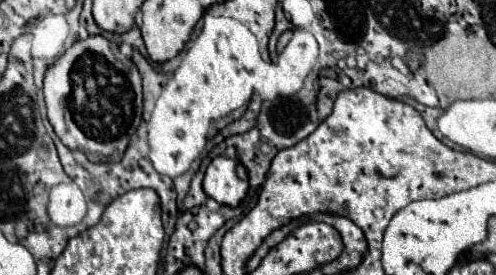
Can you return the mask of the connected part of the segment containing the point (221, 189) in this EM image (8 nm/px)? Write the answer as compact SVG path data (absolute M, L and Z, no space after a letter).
M219 155L209 163L205 171L203 189L215 201L237 207L249 189L247 169L241 167L237 159Z

